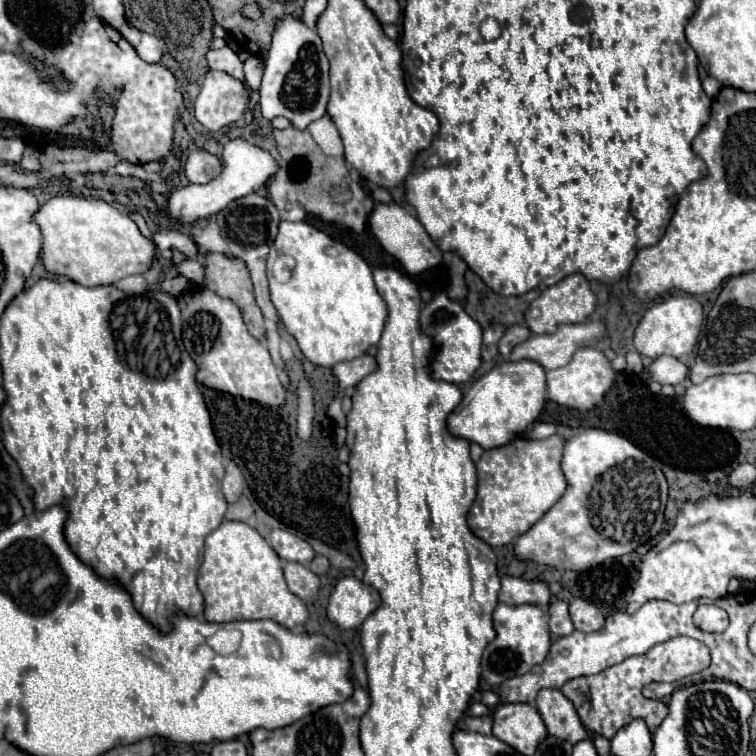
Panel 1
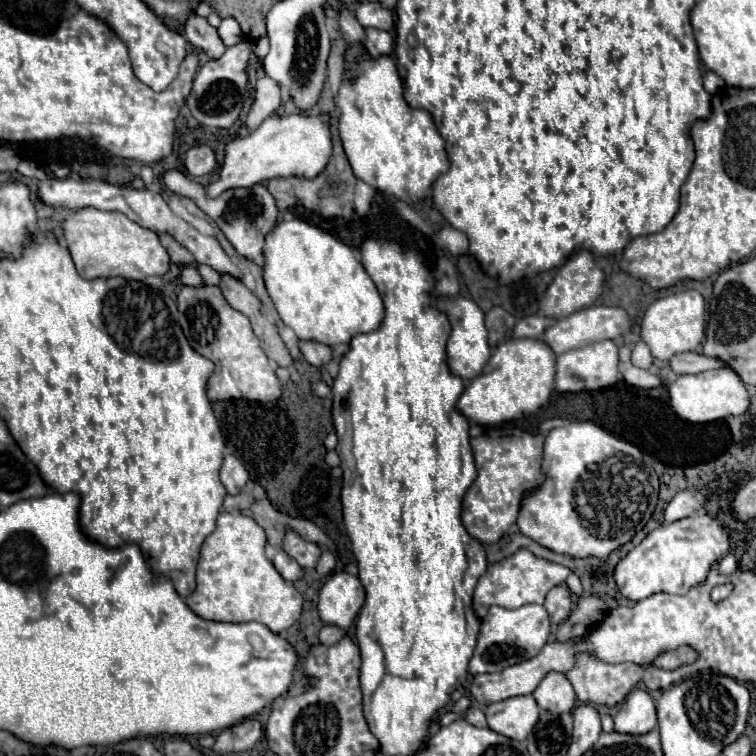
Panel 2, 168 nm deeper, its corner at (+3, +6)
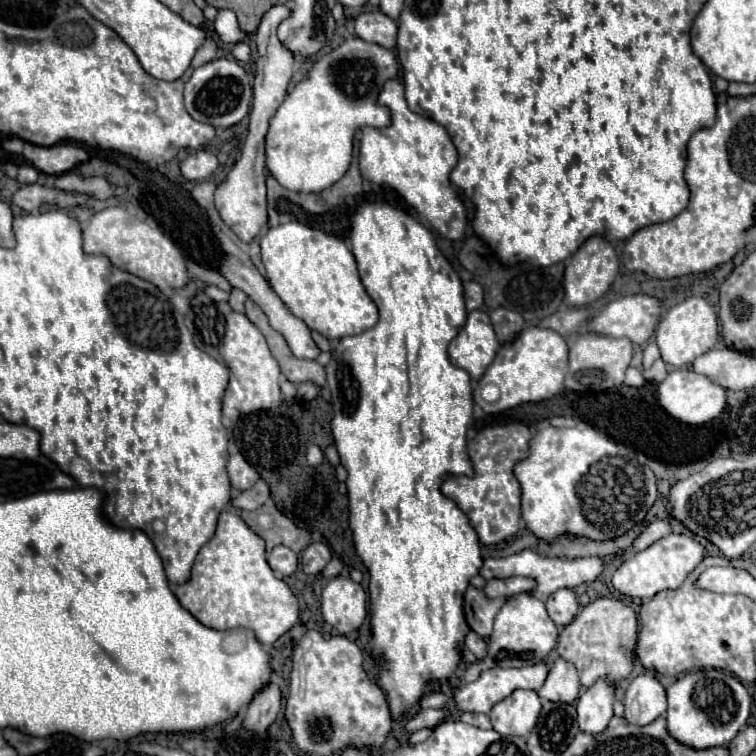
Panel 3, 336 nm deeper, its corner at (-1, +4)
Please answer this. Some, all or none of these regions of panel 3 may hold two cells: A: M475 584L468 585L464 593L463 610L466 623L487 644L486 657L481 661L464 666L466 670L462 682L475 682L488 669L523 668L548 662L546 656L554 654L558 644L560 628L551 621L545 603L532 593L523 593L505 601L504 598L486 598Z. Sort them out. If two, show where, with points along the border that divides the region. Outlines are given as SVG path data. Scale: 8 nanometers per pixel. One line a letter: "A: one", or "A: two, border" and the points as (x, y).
A: two, border (505, 601), (497, 611), (492, 622), (492, 631), (488, 645)

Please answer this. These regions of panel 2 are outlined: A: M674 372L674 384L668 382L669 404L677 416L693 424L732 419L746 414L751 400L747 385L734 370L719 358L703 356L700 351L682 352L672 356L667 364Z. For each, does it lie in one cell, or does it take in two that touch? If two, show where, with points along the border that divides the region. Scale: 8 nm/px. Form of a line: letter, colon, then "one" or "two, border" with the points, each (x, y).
A: two, border (726, 367), (722, 366), (705, 369), (697, 373), (684, 373), (674, 376)

